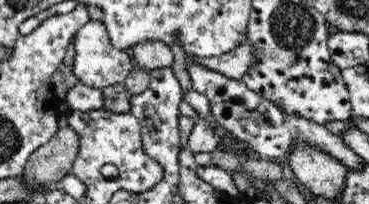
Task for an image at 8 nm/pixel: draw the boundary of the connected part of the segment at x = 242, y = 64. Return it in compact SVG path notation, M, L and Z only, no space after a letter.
M247 38L240 45L220 56L202 58L186 52L186 58L192 59L192 61L196 61L206 68L216 70L224 76L242 81L242 76L246 74L248 66L252 64L252 52L254 52L252 41Z

